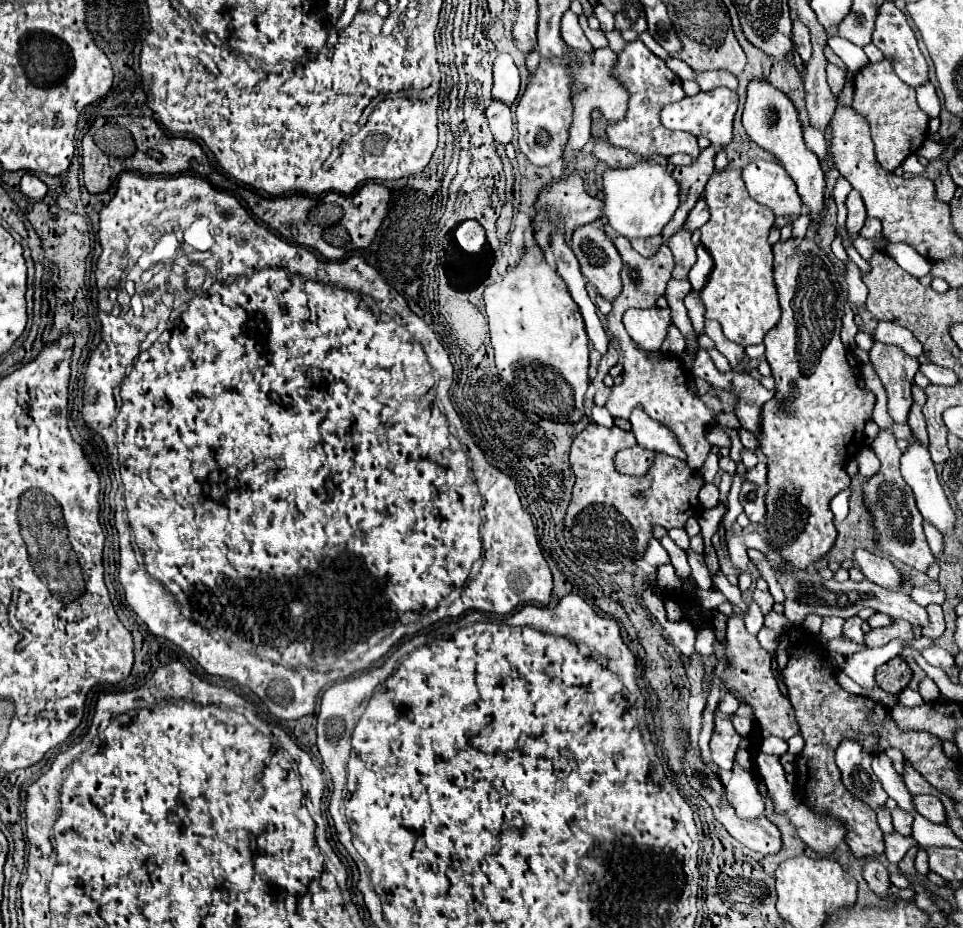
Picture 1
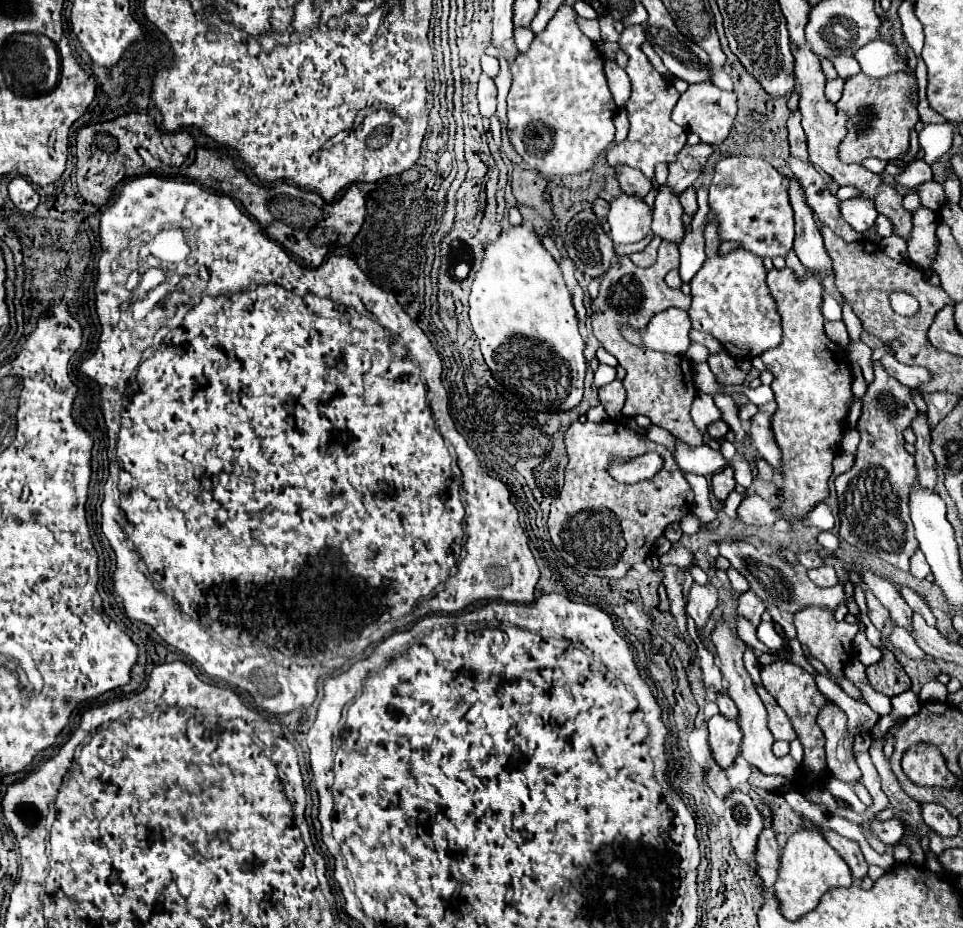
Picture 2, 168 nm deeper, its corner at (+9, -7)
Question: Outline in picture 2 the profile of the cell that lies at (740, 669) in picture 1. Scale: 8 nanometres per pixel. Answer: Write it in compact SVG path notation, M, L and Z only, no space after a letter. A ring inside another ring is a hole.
M755 687L763 705L767 707L767 713L769 713L769 731L773 733L775 741L793 741L795 739L795 731L791 727L791 721L787 717L787 713L777 705L777 701L773 699L773 695L763 689L763 687Z

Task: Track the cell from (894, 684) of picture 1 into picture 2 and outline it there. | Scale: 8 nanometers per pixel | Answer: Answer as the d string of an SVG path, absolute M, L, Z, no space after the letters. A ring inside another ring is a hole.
M883 651L881 661L869 665L865 673L871 687L887 697L895 697L911 687L911 679L891 651Z

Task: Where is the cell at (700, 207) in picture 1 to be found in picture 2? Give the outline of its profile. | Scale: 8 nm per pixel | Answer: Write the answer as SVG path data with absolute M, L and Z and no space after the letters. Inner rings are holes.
M689 187L687 191L683 191L683 195L679 195L679 203L681 203L683 211L685 211L687 215L693 217L693 215L697 213L697 209L699 209L699 205L697 205L697 197L695 197L695 189Z

